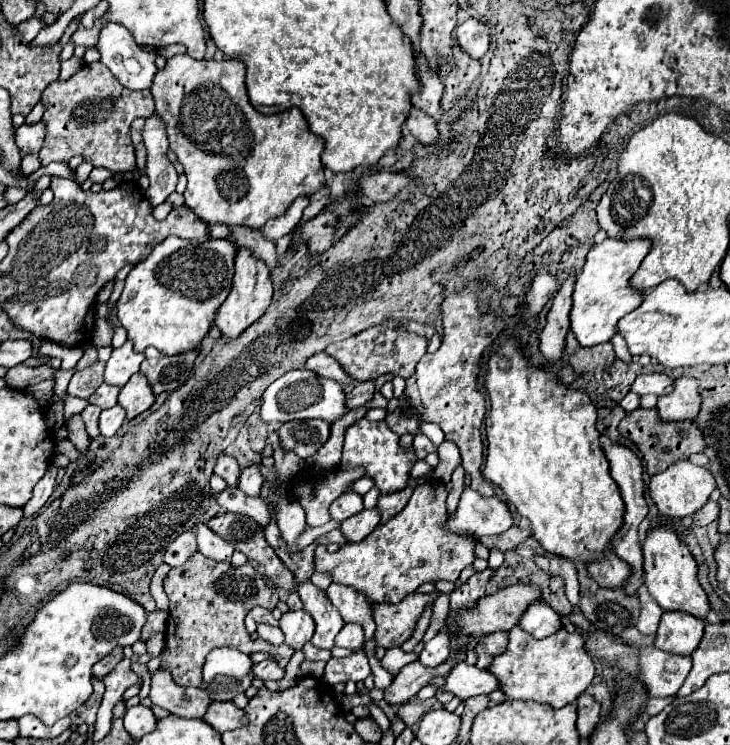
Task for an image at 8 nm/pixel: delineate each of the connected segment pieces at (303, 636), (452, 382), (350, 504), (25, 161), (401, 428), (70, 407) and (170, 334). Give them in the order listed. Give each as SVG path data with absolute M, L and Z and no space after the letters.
M289 611L283 613L279 627L285 635L285 643L291 645L293 649L303 649L303 645L307 641L311 641L313 631L315 631L315 623L313 617L307 611Z
M469 283L465 291L453 293L445 299L443 303L443 327L445 327L445 337L441 347L435 353L427 353L419 363L417 363L417 387L419 387L419 397L423 405L423 417L435 425L441 427L445 433L445 439L453 441L463 457L463 467L465 473L471 475L471 489L489 497L493 493L493 485L489 485L483 475L481 475L481 463L483 463L483 443L481 443L481 421L485 415L485 399L477 391L477 375L479 375L479 359L487 345L505 329L503 319L497 319L495 315L481 315L477 309L477 295L479 295L479 283Z
M345 491L341 497L337 497L333 503L331 503L331 519L337 519L337 521L345 521L357 513L363 511L363 497L355 491Z
M35 153L35 155L25 155L23 159L21 159L21 169L25 171L25 173L33 173L33 171L37 171L41 167L41 161L39 161L39 155Z
M409 399L401 401L399 407L385 417L385 421L387 421L389 429L393 429L397 435L407 435L409 433L409 435L415 437L415 435L421 433L421 429L419 429L421 413L419 413L417 407L413 407L413 403Z
M67 395L67 401L65 401L65 413L69 413L69 415L77 415L77 413L81 413L85 407L87 407L87 401L85 401L85 399Z
M167 237L149 253L147 259L137 263L125 279L125 289L117 301L117 317L127 331L127 337L135 343L137 351L155 347L165 355L177 355L181 351L191 351L201 345L205 333L215 321L217 307L229 295L233 283L233 255L235 243L229 239L209 239L203 243L187 241L179 237Z

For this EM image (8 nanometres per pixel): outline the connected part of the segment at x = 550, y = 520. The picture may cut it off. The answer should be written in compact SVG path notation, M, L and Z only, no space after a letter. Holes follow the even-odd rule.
M509 337L501 349L493 351L489 361L487 361L487 375L485 375L485 381L483 381L483 387L487 389L489 393L489 401L491 401L491 409L489 413L485 415L485 433L487 433L487 463L485 463L485 469L483 469L483 475L487 481L491 481L493 485L501 487L501 491L505 493L505 497L517 507L517 513L525 519L531 521L531 531L533 531L533 537L541 543L541 547L549 553L555 553L555 555L561 555L561 557L567 557L567 559L581 559L583 563L589 563L589 561L595 561L595 559L601 559L603 557L603 551L605 547L609 547L613 535L619 531L617 527L621 527L621 519L623 519L623 503L621 503L621 495L619 495L619 487L617 483L611 479L609 475L609 461L605 459L605 453L599 445L599 431L595 427L597 423L597 409L595 405L591 403L589 395L585 393L585 389L571 389L569 385L561 383L559 377L553 373L553 371L545 371L541 367L535 367L527 361L527 357L523 355L519 347L519 341L515 337ZM501 357L509 357L513 363L511 363L511 369L509 371L501 371L497 367L497 361Z

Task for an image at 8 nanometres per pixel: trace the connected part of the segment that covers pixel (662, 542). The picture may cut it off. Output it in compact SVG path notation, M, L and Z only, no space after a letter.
M655 527L643 539L643 581L651 597L663 607L663 611L685 611L699 619L705 619L709 613L709 601L705 591L697 581L697 563L689 549L679 537L665 527Z

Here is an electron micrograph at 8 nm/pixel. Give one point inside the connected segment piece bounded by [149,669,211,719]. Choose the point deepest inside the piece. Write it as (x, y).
(184, 701)

